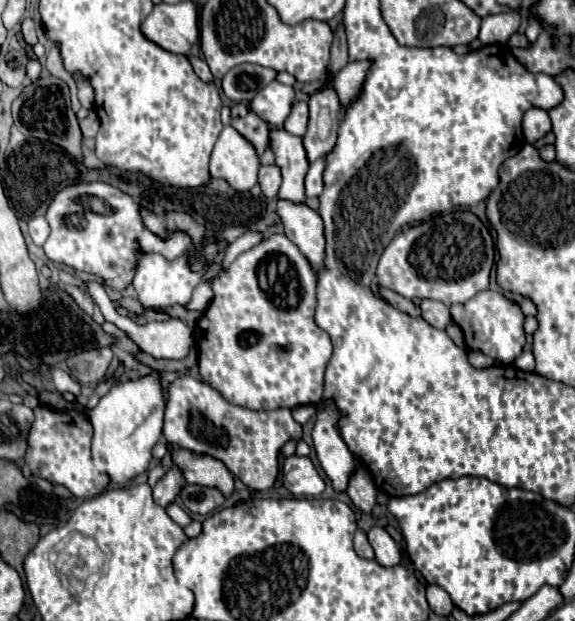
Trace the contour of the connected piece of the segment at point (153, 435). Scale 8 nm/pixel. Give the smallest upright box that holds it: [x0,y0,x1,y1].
[89,376,163,484]

